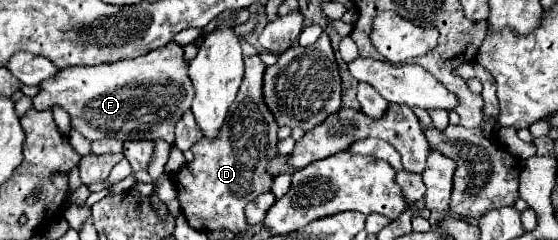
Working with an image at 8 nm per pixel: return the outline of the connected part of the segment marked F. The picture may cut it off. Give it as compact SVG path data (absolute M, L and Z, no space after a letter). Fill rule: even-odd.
M175 41L137 59L97 67L67 67L43 83L41 93L33 97L33 107L63 107L71 115L71 125L89 141L113 137L121 141L165 139L173 143L175 123L191 109L195 95L187 67L183 49Z

